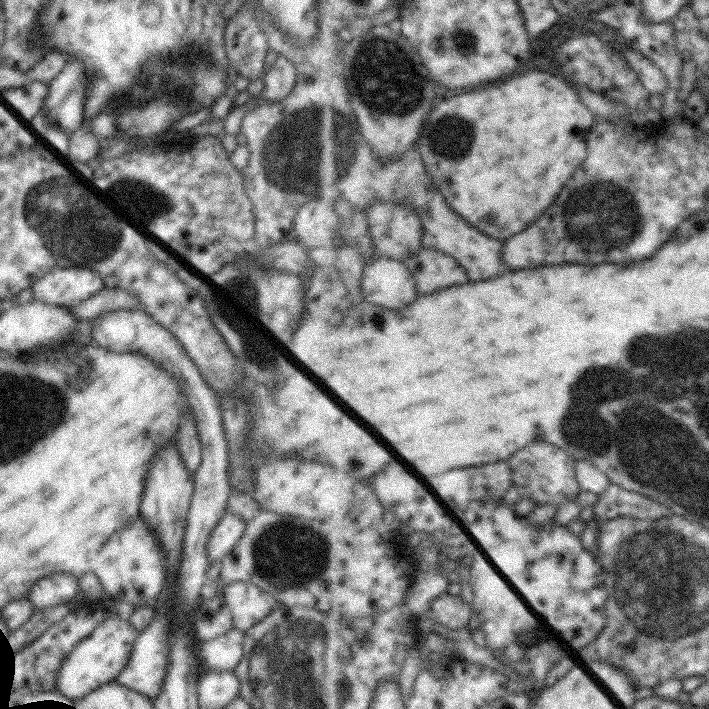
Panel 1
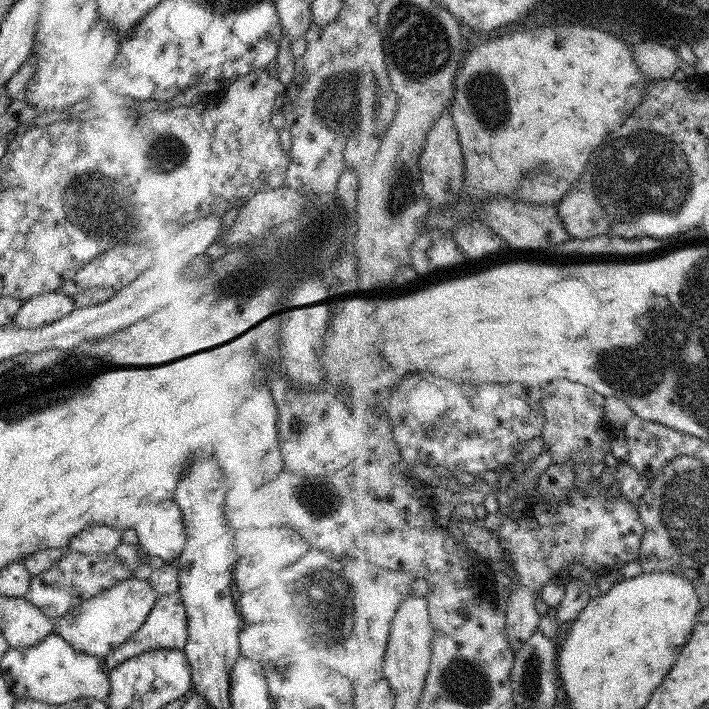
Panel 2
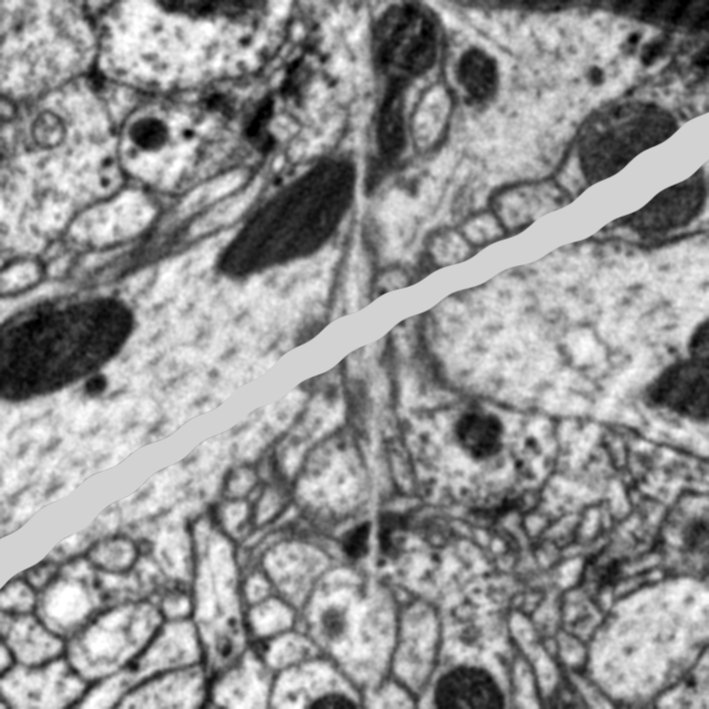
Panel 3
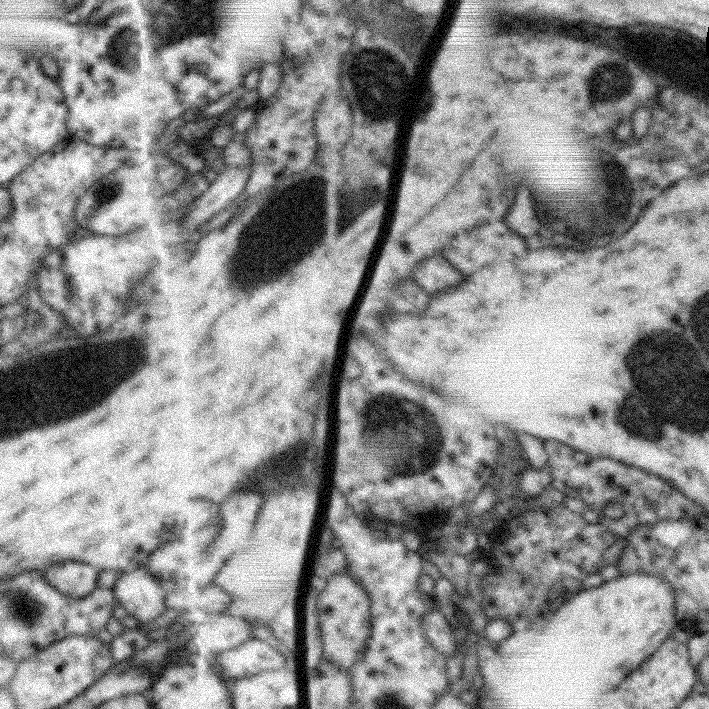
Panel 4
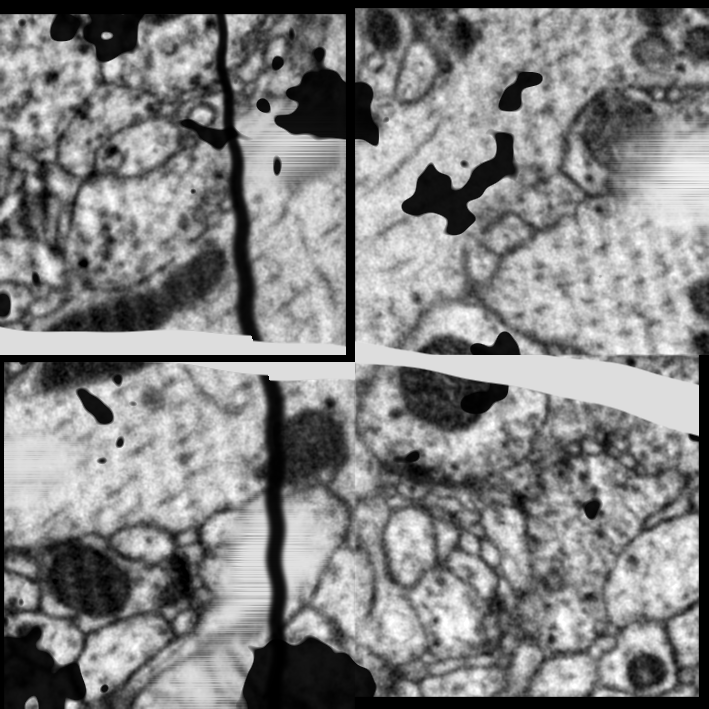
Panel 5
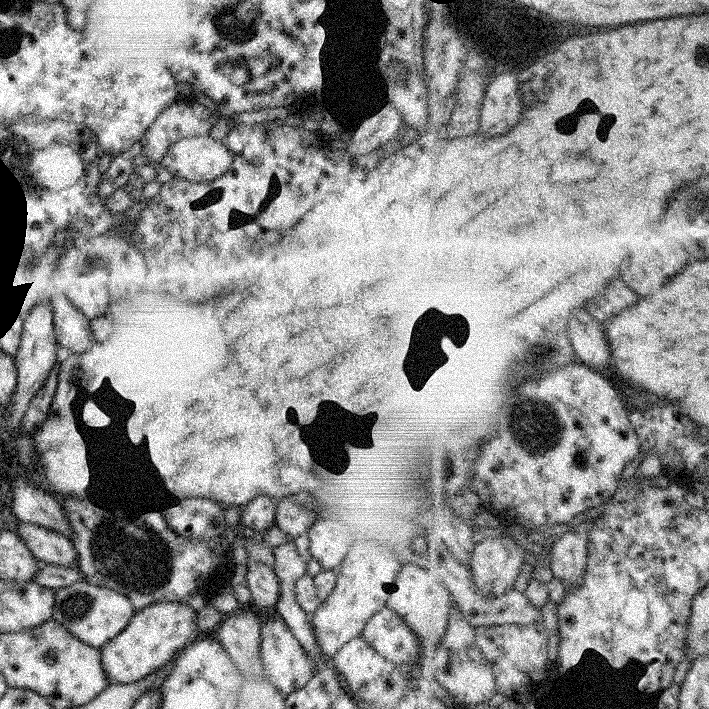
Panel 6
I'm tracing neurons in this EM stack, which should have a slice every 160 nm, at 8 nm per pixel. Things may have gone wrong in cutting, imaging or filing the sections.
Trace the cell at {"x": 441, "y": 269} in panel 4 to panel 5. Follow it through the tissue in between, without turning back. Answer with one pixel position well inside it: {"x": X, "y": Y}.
{"x": 507, "y": 235}

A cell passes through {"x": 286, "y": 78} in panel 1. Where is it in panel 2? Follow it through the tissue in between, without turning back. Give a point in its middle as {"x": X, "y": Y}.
{"x": 327, "y": 0}

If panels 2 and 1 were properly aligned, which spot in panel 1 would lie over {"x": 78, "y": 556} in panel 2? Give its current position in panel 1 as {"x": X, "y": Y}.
{"x": 46, "y": 601}

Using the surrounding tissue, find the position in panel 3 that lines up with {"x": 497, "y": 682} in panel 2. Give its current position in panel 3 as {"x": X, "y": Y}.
{"x": 505, "y": 702}

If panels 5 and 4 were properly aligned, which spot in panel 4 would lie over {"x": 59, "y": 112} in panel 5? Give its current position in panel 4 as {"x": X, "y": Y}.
{"x": 26, "y": 159}

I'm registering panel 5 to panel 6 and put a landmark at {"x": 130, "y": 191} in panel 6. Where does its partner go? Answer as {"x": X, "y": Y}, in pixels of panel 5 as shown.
{"x": 61, "y": 186}

